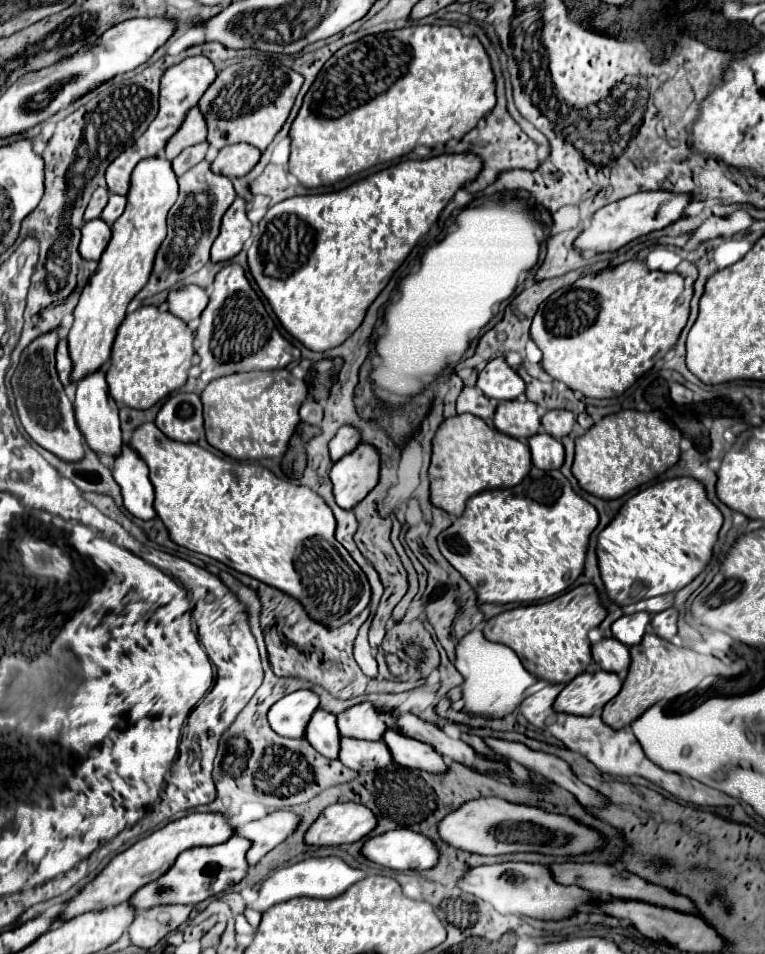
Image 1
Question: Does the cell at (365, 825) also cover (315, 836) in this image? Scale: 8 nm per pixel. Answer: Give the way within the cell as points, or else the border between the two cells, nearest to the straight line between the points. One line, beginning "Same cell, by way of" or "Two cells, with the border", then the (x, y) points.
Same cell, by way of (350, 836), (322, 828)

